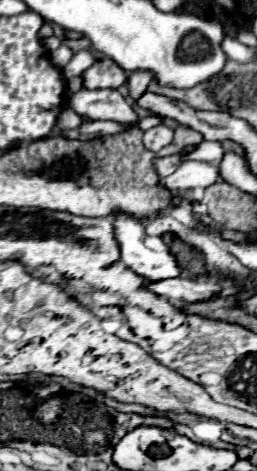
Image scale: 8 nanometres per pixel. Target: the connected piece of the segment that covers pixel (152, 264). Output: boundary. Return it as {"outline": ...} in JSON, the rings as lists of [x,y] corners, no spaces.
{"outline":[[[116,215],[114,229],[122,251],[122,263],[126,267],[152,281],[164,281],[182,275],[182,269],[170,251],[152,251],[146,247],[140,221],[132,219],[130,215]]]}

